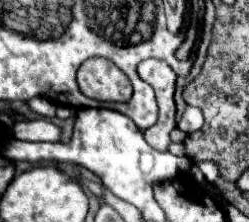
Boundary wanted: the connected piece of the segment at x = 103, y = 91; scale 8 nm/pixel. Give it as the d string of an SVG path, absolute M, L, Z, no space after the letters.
M88 58L78 70L80 92L101 102L128 102L132 84L128 76L108 58Z

